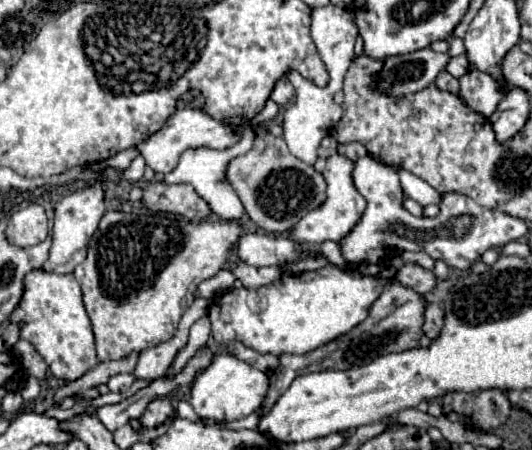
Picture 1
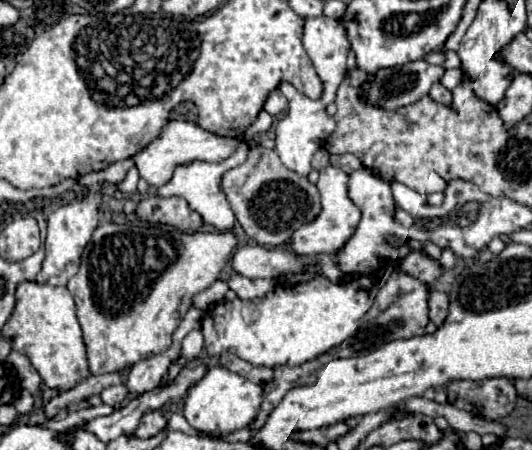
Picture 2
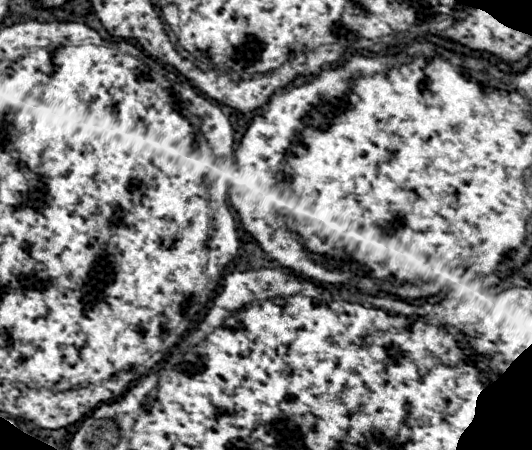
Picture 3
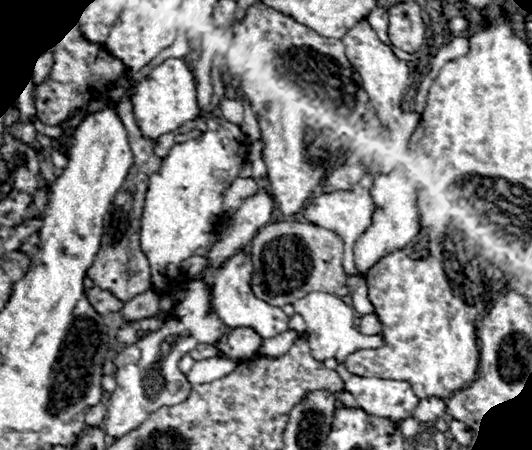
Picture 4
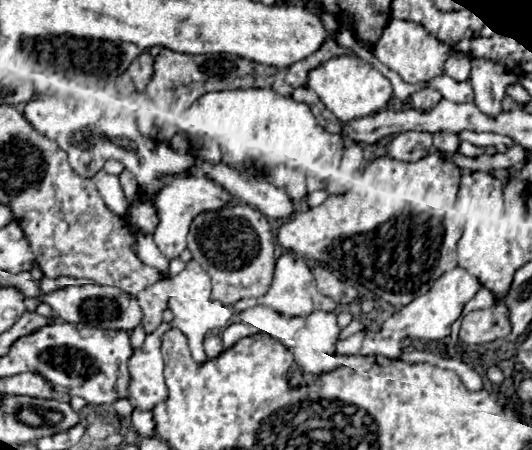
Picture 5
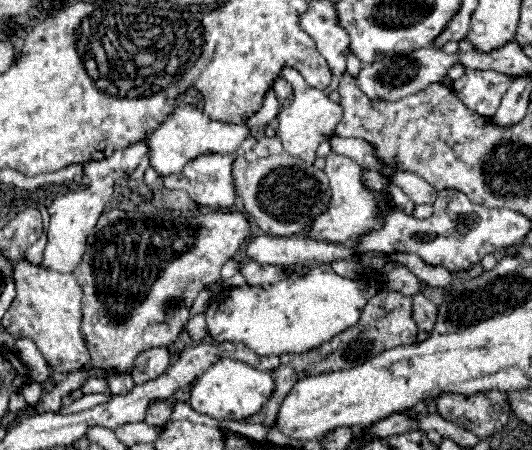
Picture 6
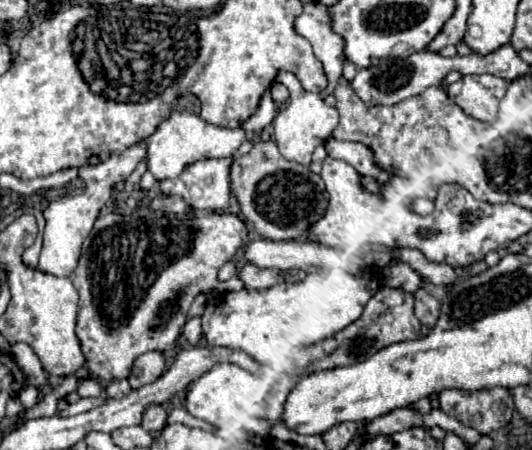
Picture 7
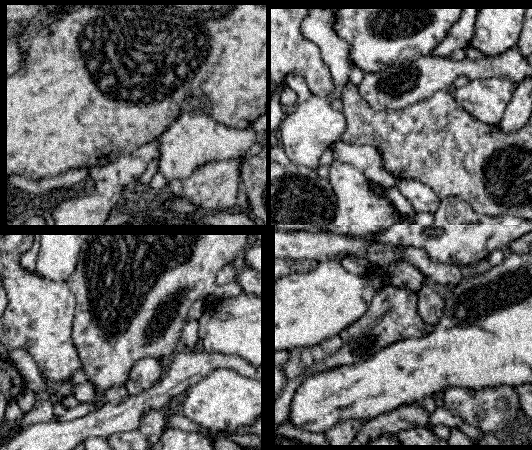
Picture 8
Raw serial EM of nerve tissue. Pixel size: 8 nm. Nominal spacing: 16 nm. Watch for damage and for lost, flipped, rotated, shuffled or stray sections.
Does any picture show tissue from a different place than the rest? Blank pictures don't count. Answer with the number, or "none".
3

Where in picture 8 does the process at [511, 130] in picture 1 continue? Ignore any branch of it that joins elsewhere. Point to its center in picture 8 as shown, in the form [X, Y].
[518, 112]

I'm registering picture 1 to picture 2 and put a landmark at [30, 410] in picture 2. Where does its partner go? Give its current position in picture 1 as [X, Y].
[37, 398]

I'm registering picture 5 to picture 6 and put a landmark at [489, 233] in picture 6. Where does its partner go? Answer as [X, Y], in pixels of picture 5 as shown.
[65, 118]

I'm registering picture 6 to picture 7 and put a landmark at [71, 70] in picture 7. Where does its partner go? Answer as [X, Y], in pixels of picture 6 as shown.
[75, 66]

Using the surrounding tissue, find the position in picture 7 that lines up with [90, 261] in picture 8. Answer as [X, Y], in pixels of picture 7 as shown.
[92, 256]

